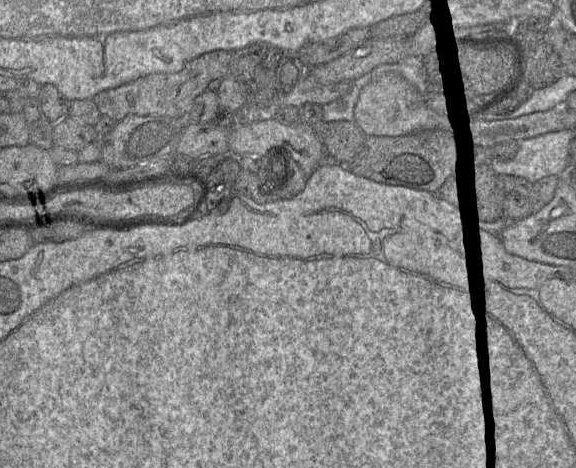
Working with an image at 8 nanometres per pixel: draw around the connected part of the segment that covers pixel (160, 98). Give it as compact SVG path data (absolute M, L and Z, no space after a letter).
M215 50L188 62L179 72L153 73L116 88L103 90L92 100L101 115L118 122L127 115L180 117L188 113L195 98L205 92L211 81L229 75L230 52Z

